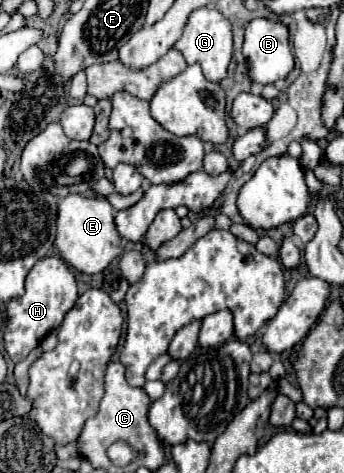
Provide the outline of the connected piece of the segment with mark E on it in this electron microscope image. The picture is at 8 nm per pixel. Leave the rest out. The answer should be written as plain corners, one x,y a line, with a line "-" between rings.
69,193
63,197
57,211
55,247
73,269
87,275
101,273
115,257
123,253
121,237
115,229
115,209
111,203
105,197
85,197
79,193

